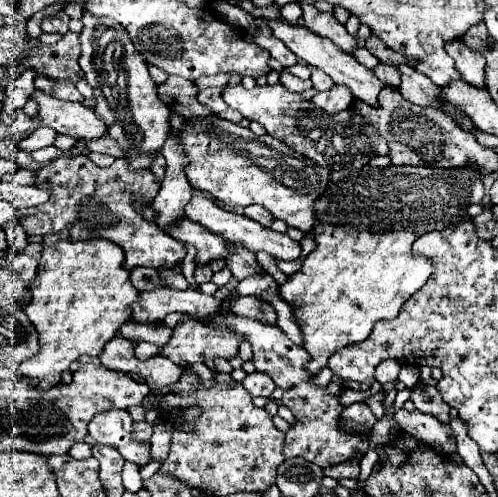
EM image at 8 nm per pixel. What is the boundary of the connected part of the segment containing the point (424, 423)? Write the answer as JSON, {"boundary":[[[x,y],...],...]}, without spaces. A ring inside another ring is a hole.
{"boundary":[[[400,409],[396,413],[396,423],[402,431],[420,439],[420,443],[424,443],[424,445],[430,445],[430,447],[438,445],[448,455],[456,453],[454,433],[452,433],[450,425],[438,421],[434,415],[426,415],[426,413],[420,413],[420,411],[410,413],[406,409]]]}

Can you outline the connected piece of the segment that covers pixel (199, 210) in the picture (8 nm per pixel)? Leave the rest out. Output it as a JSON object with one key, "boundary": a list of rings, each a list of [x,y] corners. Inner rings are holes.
{"boundary":[[[194,193],[194,195],[192,195],[190,203],[184,207],[184,217],[188,217],[190,221],[194,221],[194,223],[206,227],[208,231],[212,231],[212,233],[216,233],[216,235],[228,239],[230,243],[234,243],[234,245],[238,245],[238,247],[244,247],[244,249],[248,249],[248,251],[254,251],[254,253],[258,253],[258,251],[268,251],[268,253],[274,255],[276,259],[284,259],[284,261],[294,261],[294,259],[300,257],[300,243],[292,241],[292,239],[288,237],[288,233],[276,233],[276,231],[272,231],[272,229],[268,229],[268,227],[260,227],[256,221],[248,219],[248,217],[242,215],[242,213],[226,211],[226,209],[218,207],[210,197],[206,197],[206,195],[202,195],[202,193]]]}

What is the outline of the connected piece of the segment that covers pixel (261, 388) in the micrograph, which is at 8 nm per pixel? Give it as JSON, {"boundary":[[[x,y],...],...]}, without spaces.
{"boundary":[[[252,373],[248,375],[242,385],[250,391],[252,397],[270,397],[272,391],[276,389],[276,385],[272,383],[272,379],[268,379],[268,375],[258,375],[258,373]]]}

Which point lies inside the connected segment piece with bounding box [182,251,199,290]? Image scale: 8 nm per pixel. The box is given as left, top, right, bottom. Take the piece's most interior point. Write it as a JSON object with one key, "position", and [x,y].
{"position":[188,267]}

